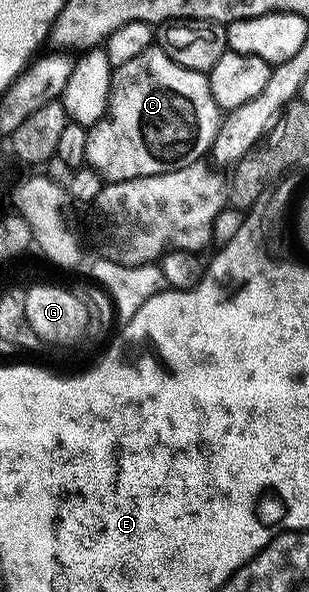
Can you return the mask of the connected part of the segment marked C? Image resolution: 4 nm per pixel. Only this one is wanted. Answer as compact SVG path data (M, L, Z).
M152 46L141 50L135 58L129 58L129 62L118 65L112 71L107 112L90 125L87 133L86 163L107 182L181 170L181 166L202 160L212 151L220 119L221 109L217 102L213 102L206 75L177 66L169 54Z

